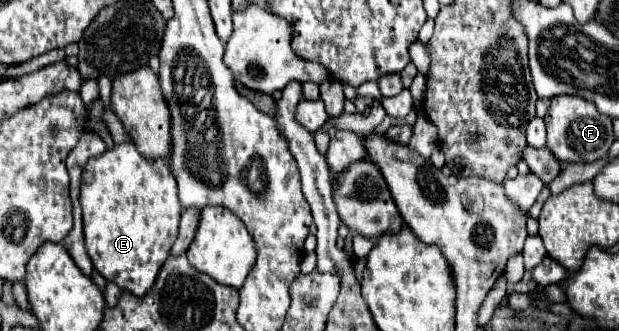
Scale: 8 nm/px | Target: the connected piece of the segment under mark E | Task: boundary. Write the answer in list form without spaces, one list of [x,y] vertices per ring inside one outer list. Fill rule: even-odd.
[[[132,141],[114,145],[106,149],[102,155],[92,157],[82,173],[82,193],[80,203],[84,211],[84,237],[86,237],[86,253],[92,259],[94,269],[106,279],[116,283],[120,289],[134,293],[136,297],[146,295],[146,291],[154,285],[156,275],[164,261],[170,255],[170,249],[178,237],[180,225],[180,201],[178,201],[178,185],[168,167],[168,161],[146,161],[138,153]]]

